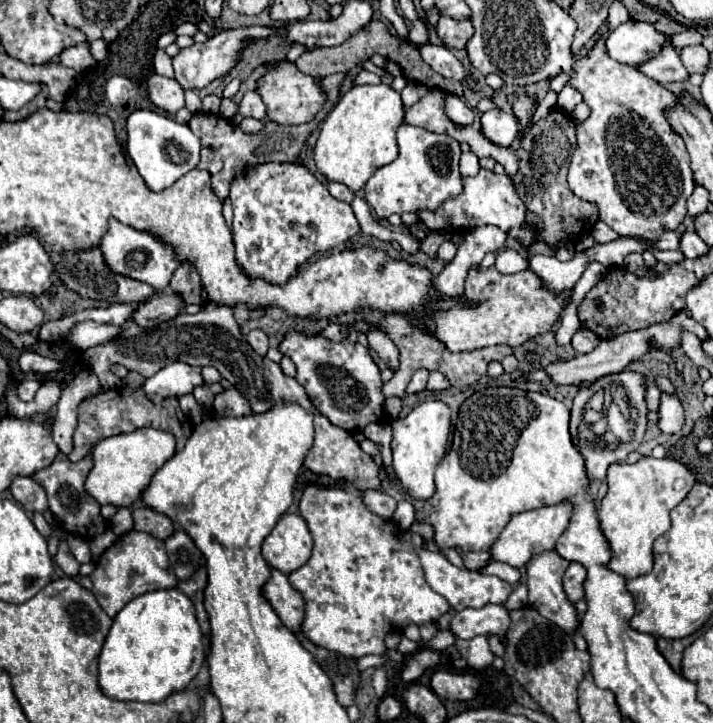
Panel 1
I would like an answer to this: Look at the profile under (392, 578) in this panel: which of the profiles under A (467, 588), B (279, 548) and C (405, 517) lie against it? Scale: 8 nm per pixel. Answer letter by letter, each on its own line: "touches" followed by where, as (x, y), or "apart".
A: touches (427, 580)
B: touches (312, 543)
C: touches (396, 525)

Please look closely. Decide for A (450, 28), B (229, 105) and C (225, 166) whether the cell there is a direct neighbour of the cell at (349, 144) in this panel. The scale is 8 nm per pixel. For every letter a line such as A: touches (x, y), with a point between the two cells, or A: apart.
A: apart
B: apart
C: touches (331, 109)

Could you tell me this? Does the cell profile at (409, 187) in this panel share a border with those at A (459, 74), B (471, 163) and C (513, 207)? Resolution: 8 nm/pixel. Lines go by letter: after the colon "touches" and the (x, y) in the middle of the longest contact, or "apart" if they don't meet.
A: apart
B: touches (458, 166)
C: touches (445, 200)

